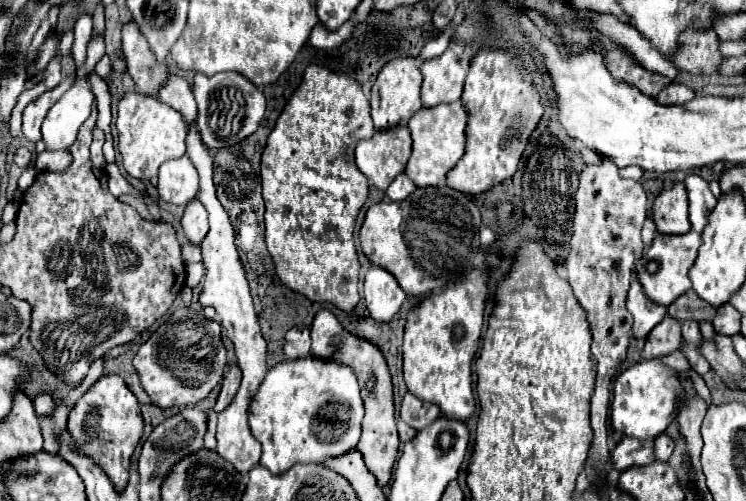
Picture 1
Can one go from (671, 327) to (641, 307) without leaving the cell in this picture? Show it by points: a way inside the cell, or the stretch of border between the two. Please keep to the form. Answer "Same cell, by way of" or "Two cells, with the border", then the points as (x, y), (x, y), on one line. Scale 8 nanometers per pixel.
Two cells, with the border (641, 347), (646, 342), (649, 332), (668, 315)

